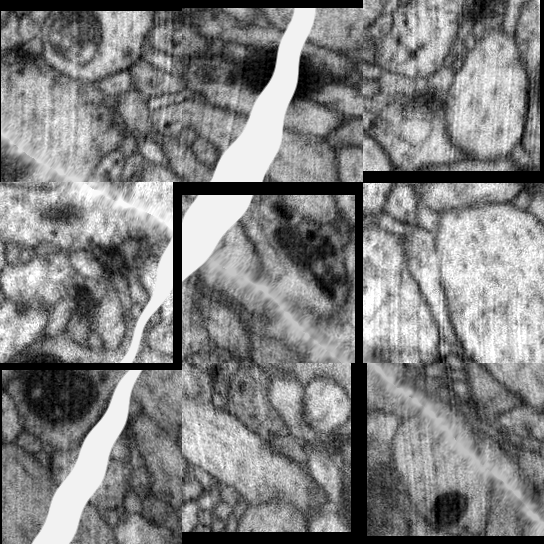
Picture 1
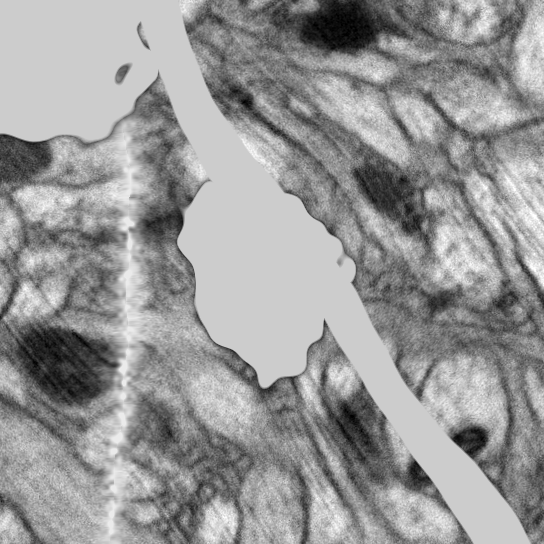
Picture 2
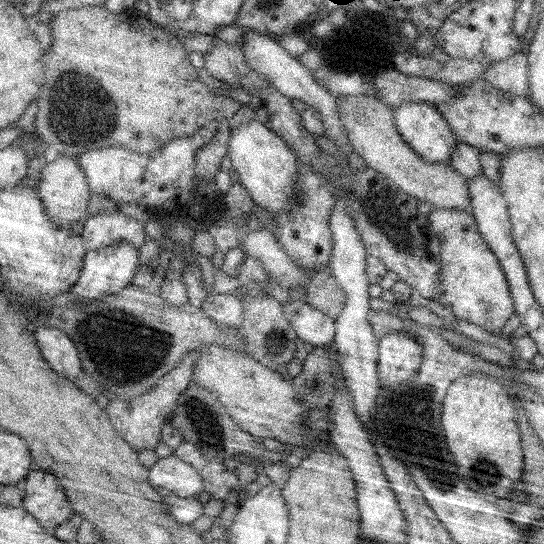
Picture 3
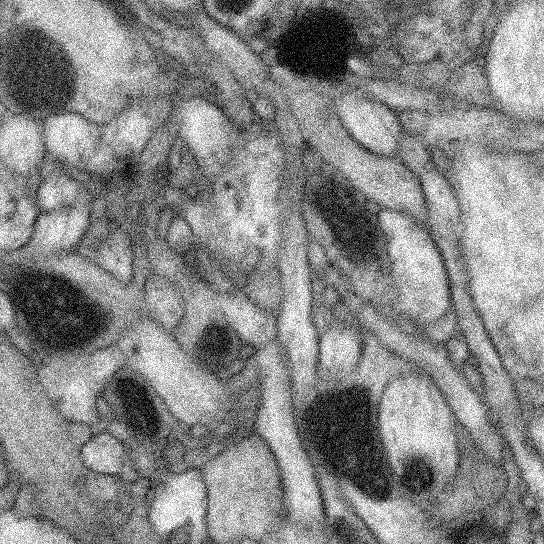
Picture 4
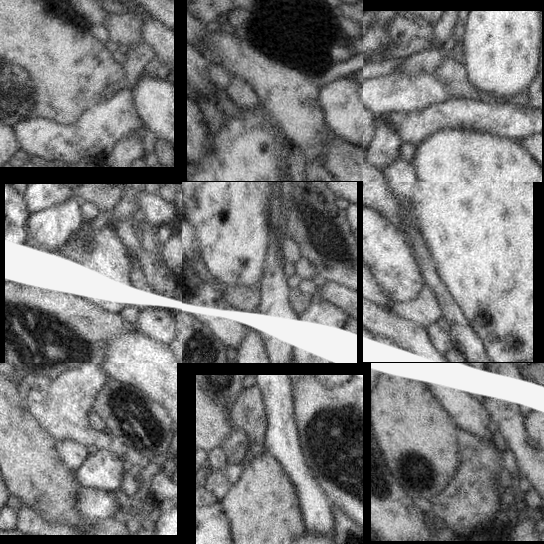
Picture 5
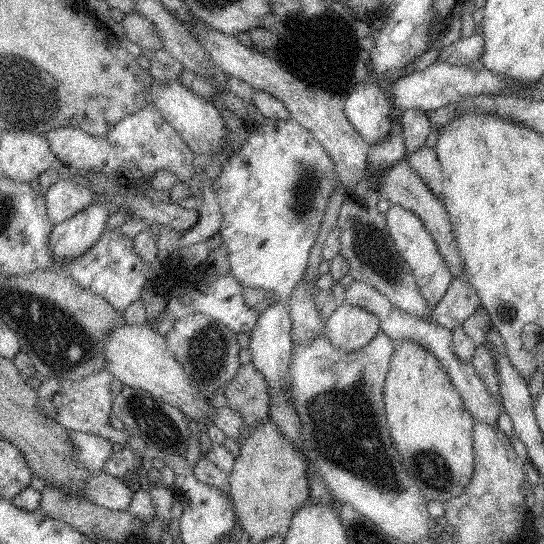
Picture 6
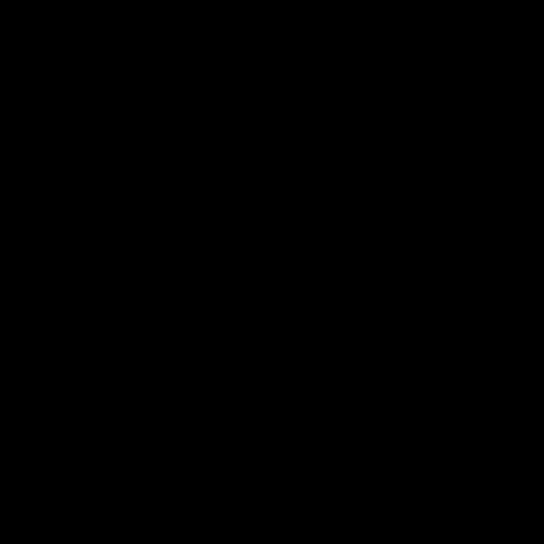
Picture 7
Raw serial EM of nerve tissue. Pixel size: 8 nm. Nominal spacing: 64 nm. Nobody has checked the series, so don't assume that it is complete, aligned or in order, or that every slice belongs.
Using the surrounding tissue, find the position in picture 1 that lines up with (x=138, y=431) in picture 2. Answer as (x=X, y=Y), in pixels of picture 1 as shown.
(x=144, y=491)

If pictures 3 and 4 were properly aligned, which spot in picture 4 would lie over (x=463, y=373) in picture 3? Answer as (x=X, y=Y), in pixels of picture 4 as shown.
(x=400, y=375)

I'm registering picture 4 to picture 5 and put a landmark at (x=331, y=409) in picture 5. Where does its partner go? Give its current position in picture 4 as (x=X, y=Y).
(x=334, y=393)

